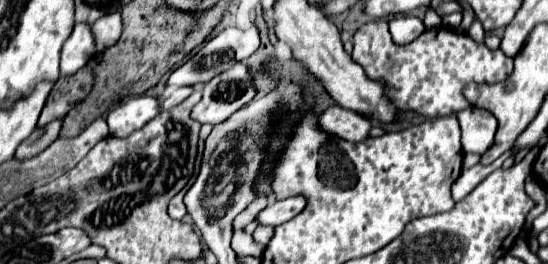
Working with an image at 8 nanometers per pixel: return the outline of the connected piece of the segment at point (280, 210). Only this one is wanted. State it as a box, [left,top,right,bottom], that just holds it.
[257,196,305,226]

